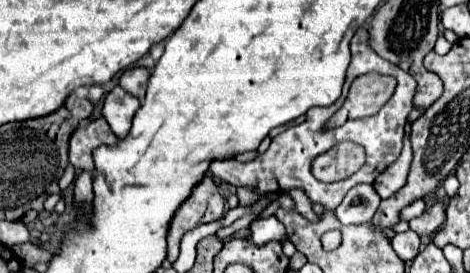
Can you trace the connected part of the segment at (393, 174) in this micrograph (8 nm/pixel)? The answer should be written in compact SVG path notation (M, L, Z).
M405 137L403 151L397 157L397 161L393 165L389 165L373 183L373 189L377 191L377 195L381 199L389 199L391 195L395 195L395 191L399 191L405 185L409 165L411 165L411 141Z

